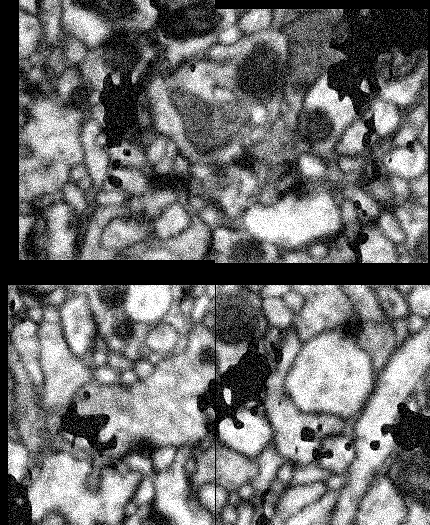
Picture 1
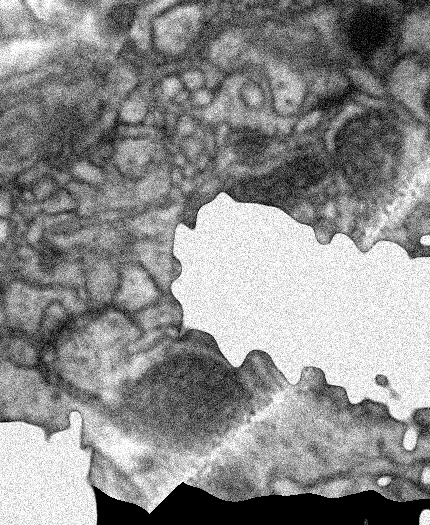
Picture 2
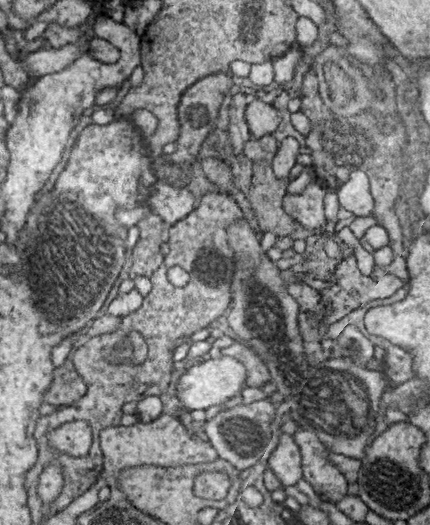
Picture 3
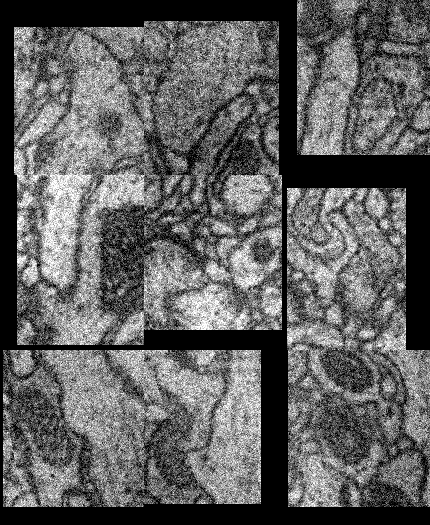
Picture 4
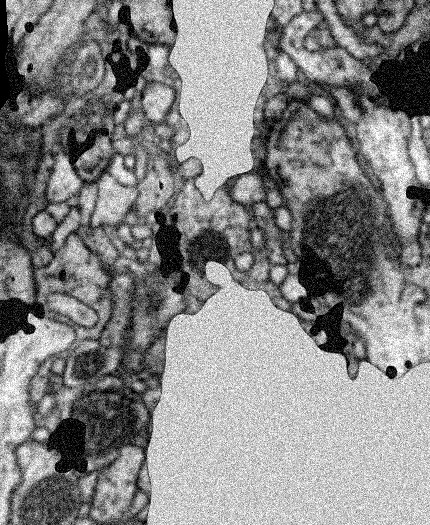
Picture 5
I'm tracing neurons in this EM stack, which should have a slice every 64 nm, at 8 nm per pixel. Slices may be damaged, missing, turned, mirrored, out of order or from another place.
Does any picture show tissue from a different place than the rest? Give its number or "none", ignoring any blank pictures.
1

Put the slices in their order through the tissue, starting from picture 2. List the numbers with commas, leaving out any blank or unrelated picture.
2, 3, 5, 4

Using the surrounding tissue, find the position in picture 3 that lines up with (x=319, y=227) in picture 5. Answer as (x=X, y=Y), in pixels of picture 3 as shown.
(x=101, y=242)

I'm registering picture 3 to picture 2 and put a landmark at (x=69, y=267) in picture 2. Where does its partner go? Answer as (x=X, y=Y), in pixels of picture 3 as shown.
(x=193, y=135)

